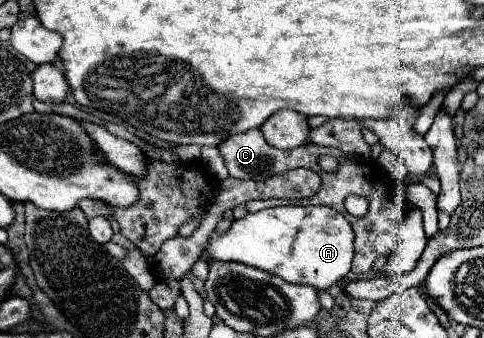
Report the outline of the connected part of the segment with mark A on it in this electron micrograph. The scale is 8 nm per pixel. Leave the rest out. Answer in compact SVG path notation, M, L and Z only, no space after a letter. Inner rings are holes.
M291 205L247 213L243 219L233 221L227 233L213 233L203 259L237 261L279 275L289 283L329 289L351 271L353 253L353 229L339 211L317 205Z

